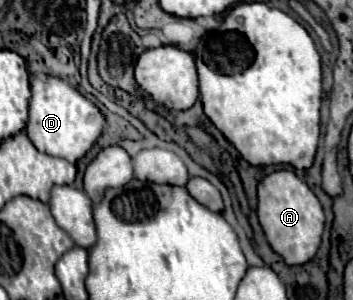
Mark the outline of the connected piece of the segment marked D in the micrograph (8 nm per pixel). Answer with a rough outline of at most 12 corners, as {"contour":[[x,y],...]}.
{"contour":[[30,76],[26,134],[82,158],[104,116],[68,82]]}

